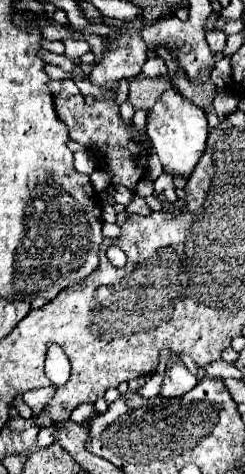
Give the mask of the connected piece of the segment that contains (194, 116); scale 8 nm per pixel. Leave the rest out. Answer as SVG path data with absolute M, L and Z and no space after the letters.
M166 89L148 111L146 117L146 133L164 165L164 171L170 175L184 175L188 177L204 153L206 137L208 137L208 123L204 111L180 95L178 89Z

